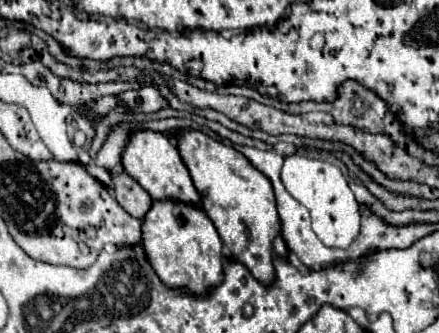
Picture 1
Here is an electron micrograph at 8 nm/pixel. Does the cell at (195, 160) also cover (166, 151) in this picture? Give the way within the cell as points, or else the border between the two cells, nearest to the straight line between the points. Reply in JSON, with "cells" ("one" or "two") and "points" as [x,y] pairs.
{"cells":"two","points":[[174,139],[186,167],[190,170],[192,181],[202,198],[203,210]]}

